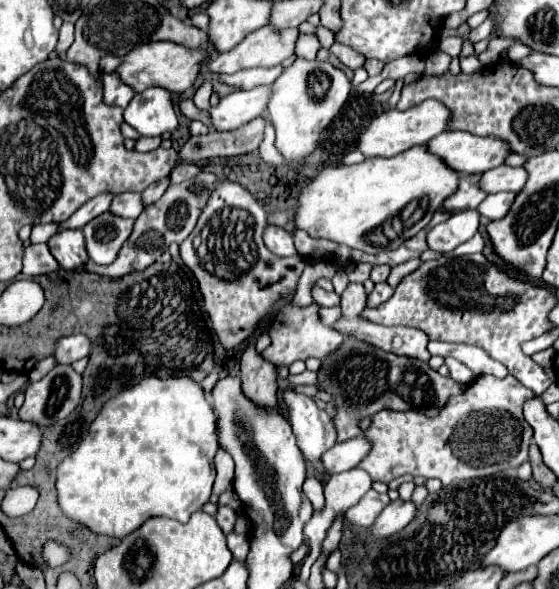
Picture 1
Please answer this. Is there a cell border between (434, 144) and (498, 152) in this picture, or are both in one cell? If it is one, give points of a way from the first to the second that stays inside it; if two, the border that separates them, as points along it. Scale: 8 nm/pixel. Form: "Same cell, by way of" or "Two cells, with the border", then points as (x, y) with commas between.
Same cell, by way of (472, 149)

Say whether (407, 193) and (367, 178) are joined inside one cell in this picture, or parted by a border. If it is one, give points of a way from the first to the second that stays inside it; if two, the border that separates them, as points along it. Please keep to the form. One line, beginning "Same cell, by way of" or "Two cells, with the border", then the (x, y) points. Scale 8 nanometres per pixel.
Same cell, by way of (387, 183)

